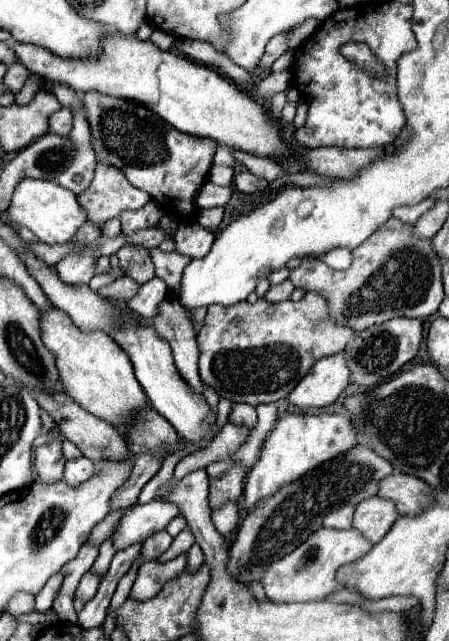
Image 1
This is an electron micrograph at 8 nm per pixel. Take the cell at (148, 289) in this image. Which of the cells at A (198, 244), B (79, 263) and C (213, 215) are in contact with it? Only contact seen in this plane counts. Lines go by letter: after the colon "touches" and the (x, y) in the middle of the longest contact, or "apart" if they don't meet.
A: apart
B: apart
C: apart

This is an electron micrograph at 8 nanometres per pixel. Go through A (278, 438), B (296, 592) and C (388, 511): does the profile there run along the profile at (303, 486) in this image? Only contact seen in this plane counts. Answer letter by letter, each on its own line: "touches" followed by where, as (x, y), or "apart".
A: touches (300, 477)
B: touches (289, 552)
C: touches (366, 498)

